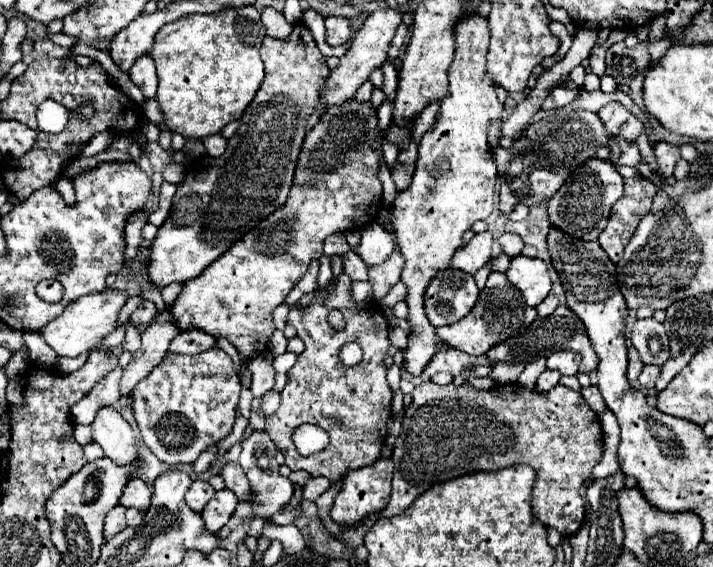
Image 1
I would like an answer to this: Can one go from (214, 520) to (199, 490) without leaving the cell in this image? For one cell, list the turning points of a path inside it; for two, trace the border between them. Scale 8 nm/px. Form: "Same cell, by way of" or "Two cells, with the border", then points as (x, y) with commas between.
Two cells, with the border (202, 513), (204, 506), (206, 506), (206, 504), (212, 499), (212, 496), (214, 496), (215, 491)

